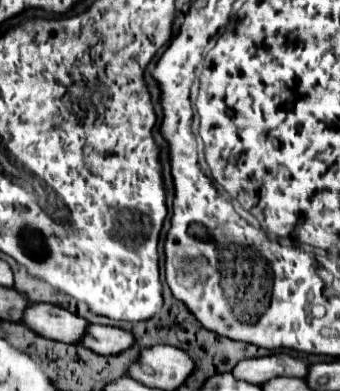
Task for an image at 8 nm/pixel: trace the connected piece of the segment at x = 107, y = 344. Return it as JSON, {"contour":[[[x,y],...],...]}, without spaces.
{"contour":[[[88,324],[86,334],[78,344],[90,348],[98,354],[118,354],[126,348],[130,348],[134,342],[134,336],[122,328],[114,326],[100,326],[100,324]]]}

